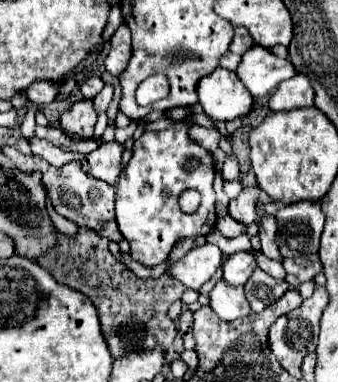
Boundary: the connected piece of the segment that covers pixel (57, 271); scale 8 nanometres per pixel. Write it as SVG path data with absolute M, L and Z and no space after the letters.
M80 228L78 236L58 236L58 248L38 258L60 284L72 286L86 294L98 310L102 332L110 354L118 358L128 350L142 350L152 346L164 346L168 350L174 340L174 320L168 318L168 308L184 294L184 284L162 274L158 280L142 280L118 262L108 250L108 238L98 236L90 228Z

